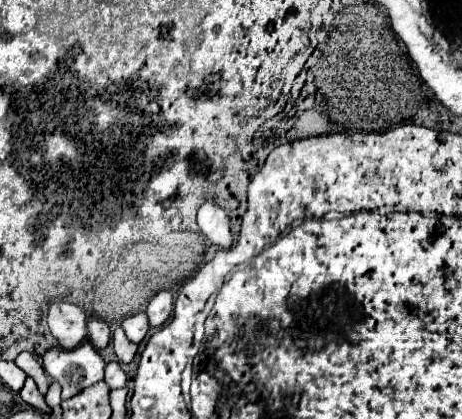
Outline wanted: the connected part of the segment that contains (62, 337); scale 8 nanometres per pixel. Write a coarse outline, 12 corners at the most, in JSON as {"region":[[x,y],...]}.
{"region":[[73,303],[49,307],[49,333],[63,349],[87,337],[87,317]]}

